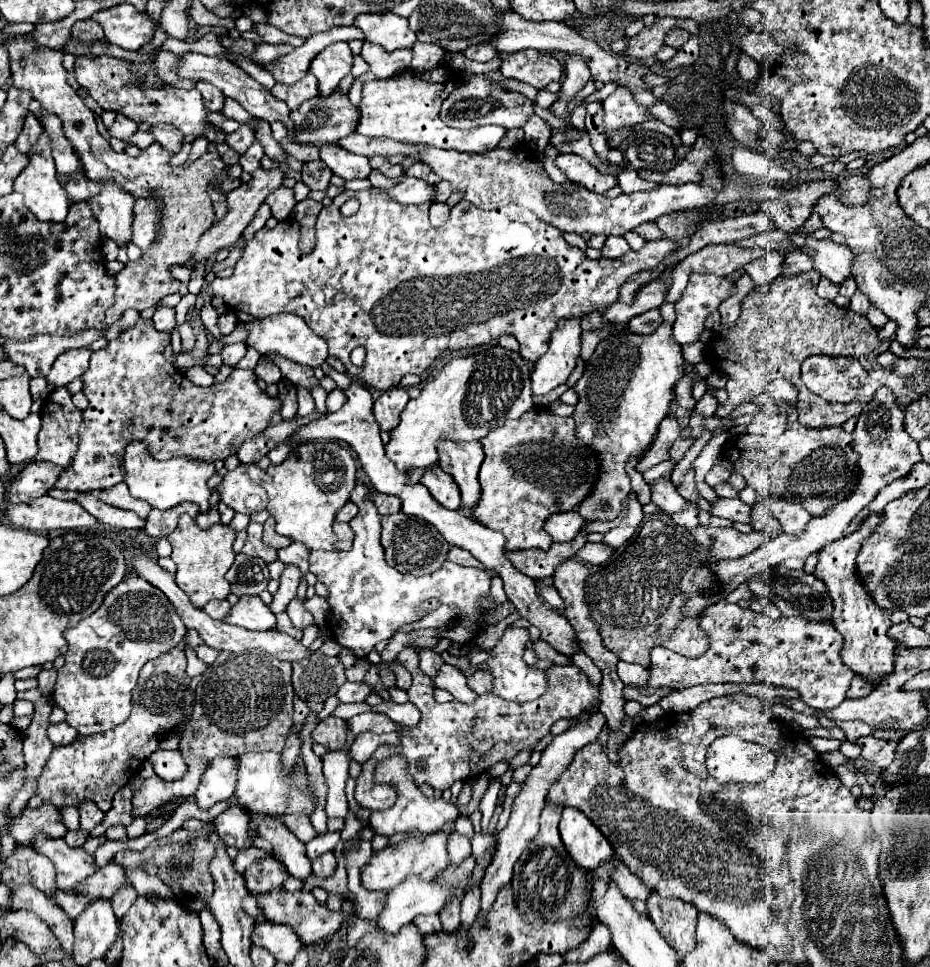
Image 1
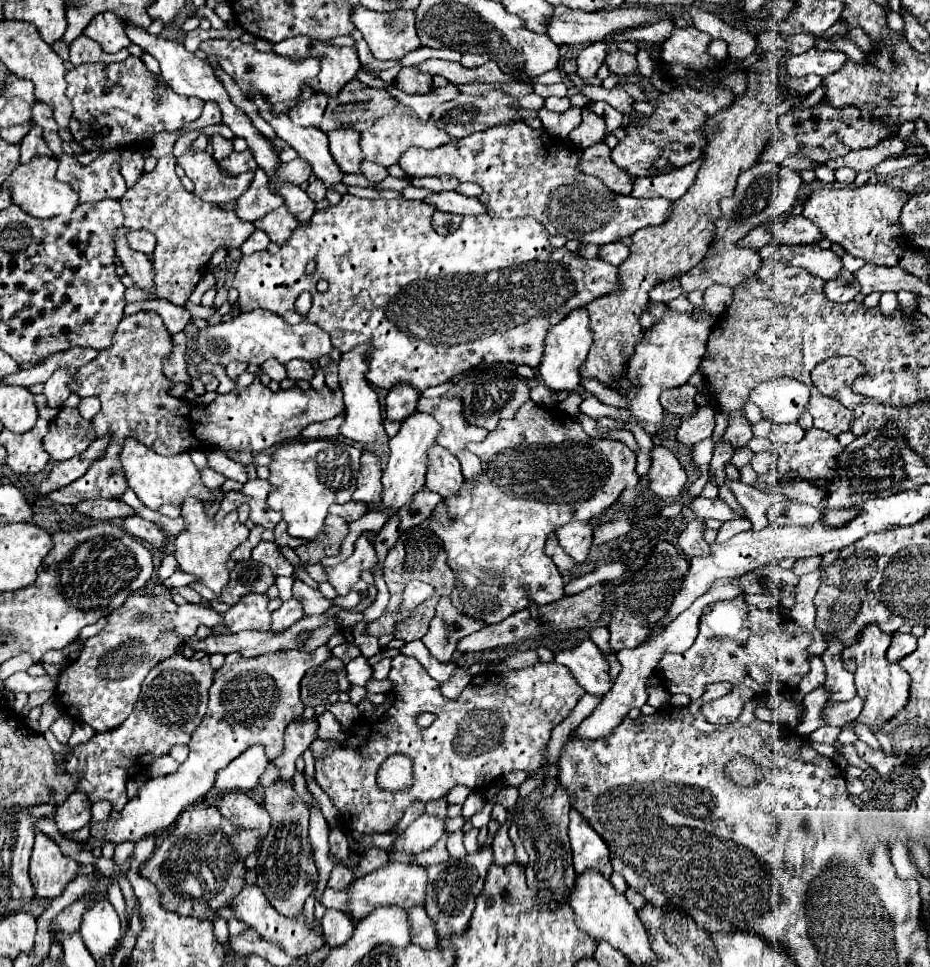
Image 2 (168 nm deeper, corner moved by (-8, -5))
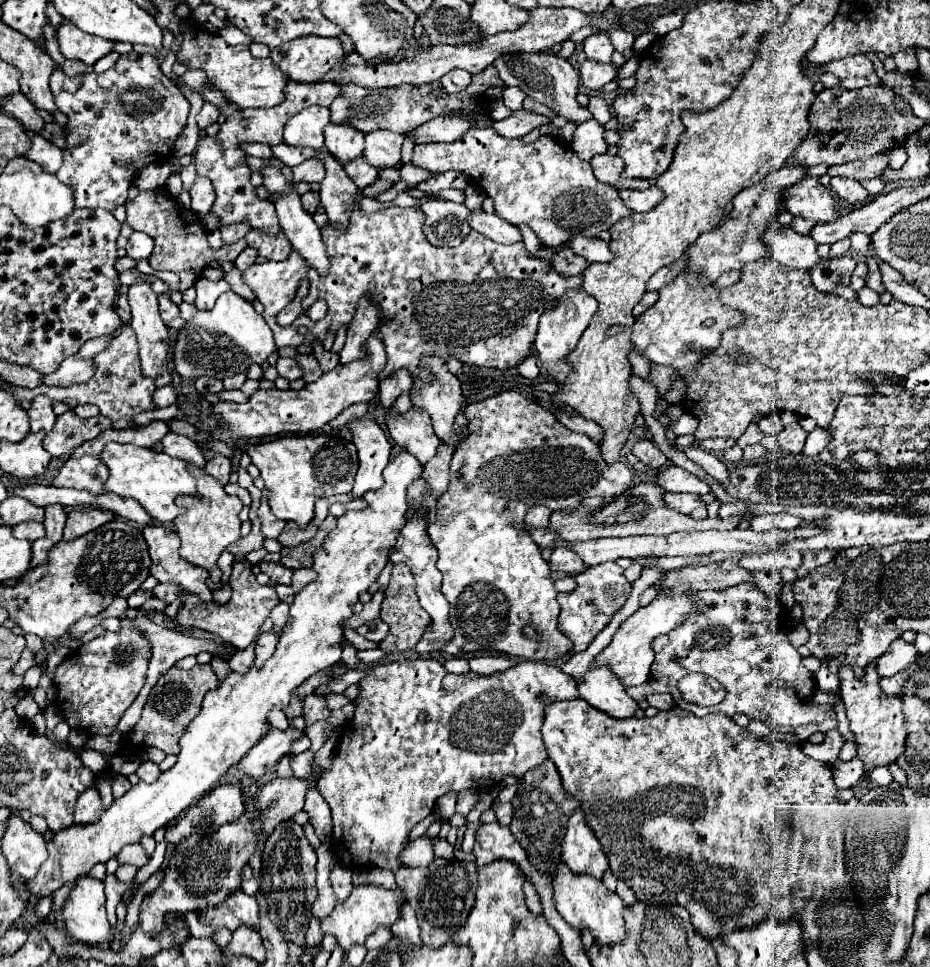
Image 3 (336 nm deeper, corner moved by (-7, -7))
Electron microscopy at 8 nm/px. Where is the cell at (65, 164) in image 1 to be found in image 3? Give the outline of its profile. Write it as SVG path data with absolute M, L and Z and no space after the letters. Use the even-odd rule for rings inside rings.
M15 93L7 99L7 103L3 105L3 111L13 115L15 119L19 119L23 123L25 129L33 131L33 133L41 133L45 127L45 121L39 117L37 107L27 99L27 95L23 93Z

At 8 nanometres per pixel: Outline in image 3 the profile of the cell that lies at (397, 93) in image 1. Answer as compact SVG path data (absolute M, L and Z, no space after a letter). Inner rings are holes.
M377 129L365 135L363 157L377 169L401 165L401 143L403 135L387 129Z

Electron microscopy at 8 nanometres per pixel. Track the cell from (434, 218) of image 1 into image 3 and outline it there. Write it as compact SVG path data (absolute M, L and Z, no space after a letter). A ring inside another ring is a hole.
M425 199L421 211L425 213L423 233L435 247L455 247L469 233L467 215L469 209L463 203L443 201L443 199Z

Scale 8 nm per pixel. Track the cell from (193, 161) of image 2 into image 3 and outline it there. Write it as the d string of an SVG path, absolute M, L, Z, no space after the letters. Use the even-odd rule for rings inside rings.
M197 175L195 185L191 187L191 211L193 213L209 213L211 205L215 201L215 193L211 187L211 181L207 177Z

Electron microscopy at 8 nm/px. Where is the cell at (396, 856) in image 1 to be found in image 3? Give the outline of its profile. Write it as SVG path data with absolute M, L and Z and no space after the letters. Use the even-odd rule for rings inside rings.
M359 885L353 887L351 895L343 903L337 903L335 909L325 919L321 919L321 929L325 933L333 933L337 943L347 951L351 943L365 943L365 939L377 927L391 927L399 919L403 903L405 903L405 895L401 887L385 889L381 885Z

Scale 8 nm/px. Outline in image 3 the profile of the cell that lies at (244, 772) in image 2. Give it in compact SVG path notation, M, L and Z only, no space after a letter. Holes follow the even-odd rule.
M289 727L287 731L271 729L249 753L243 763L239 763L239 771L249 779L261 779L263 773L275 765L283 755L291 753L291 743L303 735L301 729Z

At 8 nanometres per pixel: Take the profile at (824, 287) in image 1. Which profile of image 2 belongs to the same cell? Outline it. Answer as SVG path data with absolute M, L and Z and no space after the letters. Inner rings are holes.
M842 269L836 279L824 283L824 295L834 303L852 301L858 293L860 293L860 285L858 285L856 277L846 269Z

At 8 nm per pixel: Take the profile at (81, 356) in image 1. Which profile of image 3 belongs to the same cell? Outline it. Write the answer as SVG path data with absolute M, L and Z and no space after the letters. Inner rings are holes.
M37 395L31 401L31 409L29 409L29 419L31 419L31 431L37 433L41 429L49 431L55 423L55 413L51 411L51 399L47 395Z

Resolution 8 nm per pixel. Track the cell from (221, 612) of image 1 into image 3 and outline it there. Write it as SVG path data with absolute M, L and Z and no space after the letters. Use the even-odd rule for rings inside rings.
M121 619L121 631L117 631L117 633L107 631L107 633L99 635L97 639L85 643L81 649L77 649L77 653L71 653L63 661L63 665L57 667L55 677L53 677L53 683L57 687L55 703L59 701L59 709L63 713L63 719L73 729L81 729L91 735L113 733L115 725L119 723L123 713L129 709L129 705L135 701L141 687L145 685L149 659L151 659L151 643L147 641L147 635L143 635L143 631L137 631L133 619Z

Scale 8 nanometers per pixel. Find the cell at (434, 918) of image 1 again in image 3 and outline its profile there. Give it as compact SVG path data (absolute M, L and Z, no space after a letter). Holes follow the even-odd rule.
M403 903L401 907L401 917L399 921L391 927L393 935L405 939L405 941L411 941L413 945L421 945L421 931L419 931L419 923L415 919L415 911L409 903Z

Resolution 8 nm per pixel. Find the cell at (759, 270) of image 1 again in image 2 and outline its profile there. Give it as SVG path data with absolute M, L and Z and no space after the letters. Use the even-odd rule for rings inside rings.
M772 243L758 251L762 259L782 261L806 269L808 273L828 281L834 279L842 269L842 259L832 249L822 249L820 245L780 245Z

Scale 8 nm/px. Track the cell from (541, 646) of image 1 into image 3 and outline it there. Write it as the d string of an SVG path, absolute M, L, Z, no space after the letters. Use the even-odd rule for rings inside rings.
M481 657L481 659L471 659L469 667L471 671L479 673L479 675L491 675L495 671L503 671L513 667L515 659L507 659L507 657Z

